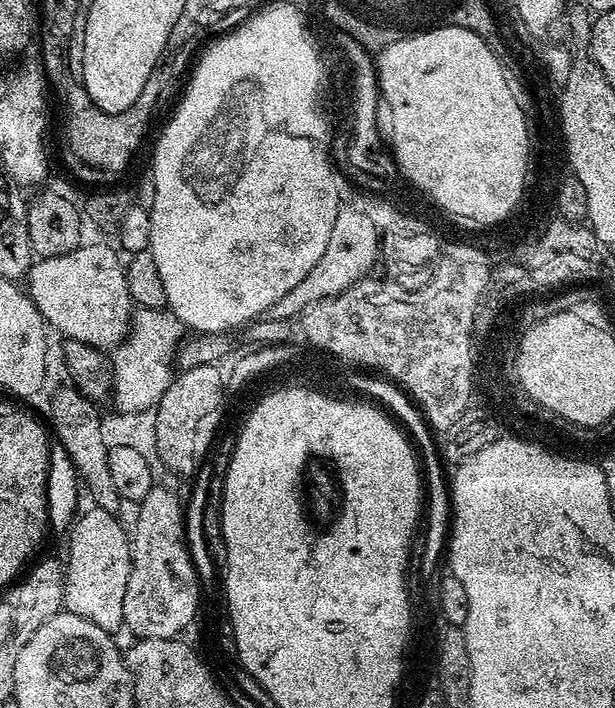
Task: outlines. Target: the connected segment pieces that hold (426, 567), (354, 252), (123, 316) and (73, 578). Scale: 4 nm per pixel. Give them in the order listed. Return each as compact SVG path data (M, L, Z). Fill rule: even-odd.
M358 372L358 375L356 375L353 380L350 380L350 384L355 391L358 391L359 393L364 392L370 395L367 397L378 401L381 405L386 404L390 408L388 410L393 414L393 417L407 430L413 443L419 450L420 458L424 465L424 474L427 480L427 496L424 506L424 523L426 522L426 528L424 530L424 540L420 546L420 554L418 556L418 570L422 574L430 572L435 568L439 558L441 561L443 552L445 551L451 519L450 490L446 485L445 476L444 478L442 476L440 454L435 439L433 438L427 421L423 417L423 413L420 412L415 403L411 400L411 397L395 383L378 376Z
M341 206L334 230L330 230L330 246L326 246L326 254L318 258L314 270L290 290L290 294L282 294L274 306L266 313L267 319L288 319L299 317L311 304L319 300L329 300L331 296L342 294L359 280L365 279L372 267L377 267L378 257L382 252L382 236L376 233L378 226L370 222L360 206L348 208Z
M81 243L70 254L37 259L28 269L26 294L42 314L45 325L57 328L61 337L112 350L128 334L134 305L126 286L125 265L116 257L117 249L92 243Z
M94 507L76 516L68 540L68 560L64 573L64 608L78 614L94 626L116 634L124 628L122 598L126 598L126 582L132 569L132 546L117 517Z

